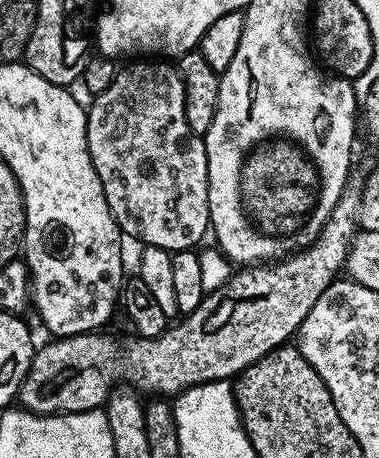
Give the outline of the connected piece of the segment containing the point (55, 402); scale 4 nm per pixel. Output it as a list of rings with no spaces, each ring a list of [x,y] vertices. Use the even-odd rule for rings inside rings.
[[[348,185],[343,190],[343,198],[339,204],[333,209],[333,213],[329,217],[329,221],[325,221],[325,225],[321,229],[319,239],[312,243],[310,247],[306,247],[303,251],[297,251],[293,255],[288,255],[285,259],[272,261],[269,263],[260,263],[258,265],[247,265],[232,277],[228,283],[220,285],[216,291],[208,290],[204,294],[201,305],[197,305],[197,309],[193,309],[191,315],[184,315],[178,320],[176,325],[168,326],[167,332],[159,337],[149,337],[141,339],[138,337],[130,337],[131,339],[114,339],[111,335],[103,335],[107,333],[88,333],[86,335],[65,335],[62,337],[52,338],[52,343],[47,343],[44,347],[40,346],[36,350],[34,357],[29,365],[29,373],[24,377],[23,384],[19,386],[19,394],[17,403],[22,410],[32,411],[34,415],[72,415],[73,413],[81,413],[82,411],[98,411],[107,402],[107,398],[111,395],[113,389],[120,385],[130,385],[136,392],[144,393],[148,391],[151,397],[178,397],[184,391],[188,391],[190,387],[196,387],[202,383],[218,383],[220,381],[231,381],[238,377],[249,365],[253,365],[257,361],[261,361],[261,357],[265,357],[265,353],[269,353],[273,349],[284,346],[288,341],[296,338],[301,321],[305,321],[305,317],[309,317],[309,309],[313,309],[313,305],[317,305],[317,297],[321,297],[321,293],[325,293],[325,289],[329,289],[329,285],[340,278],[341,272],[344,270],[347,262],[347,254],[351,248],[357,234],[357,220],[359,217],[360,204],[363,201],[363,192],[355,185]]]

